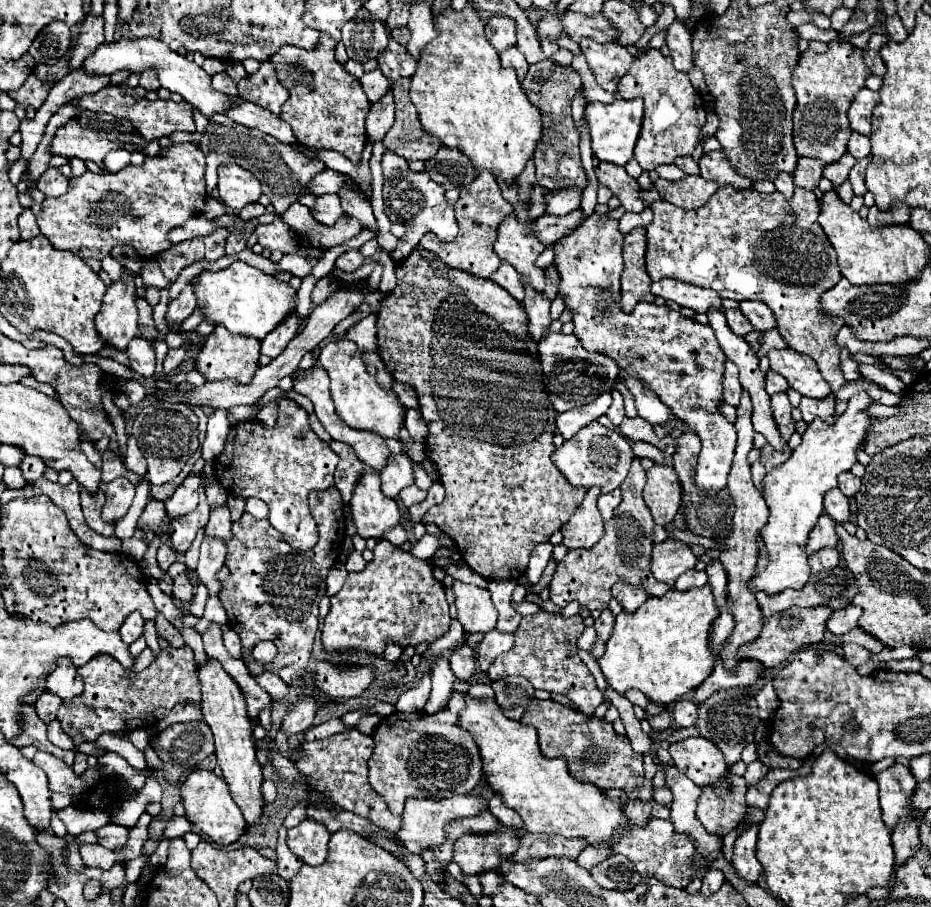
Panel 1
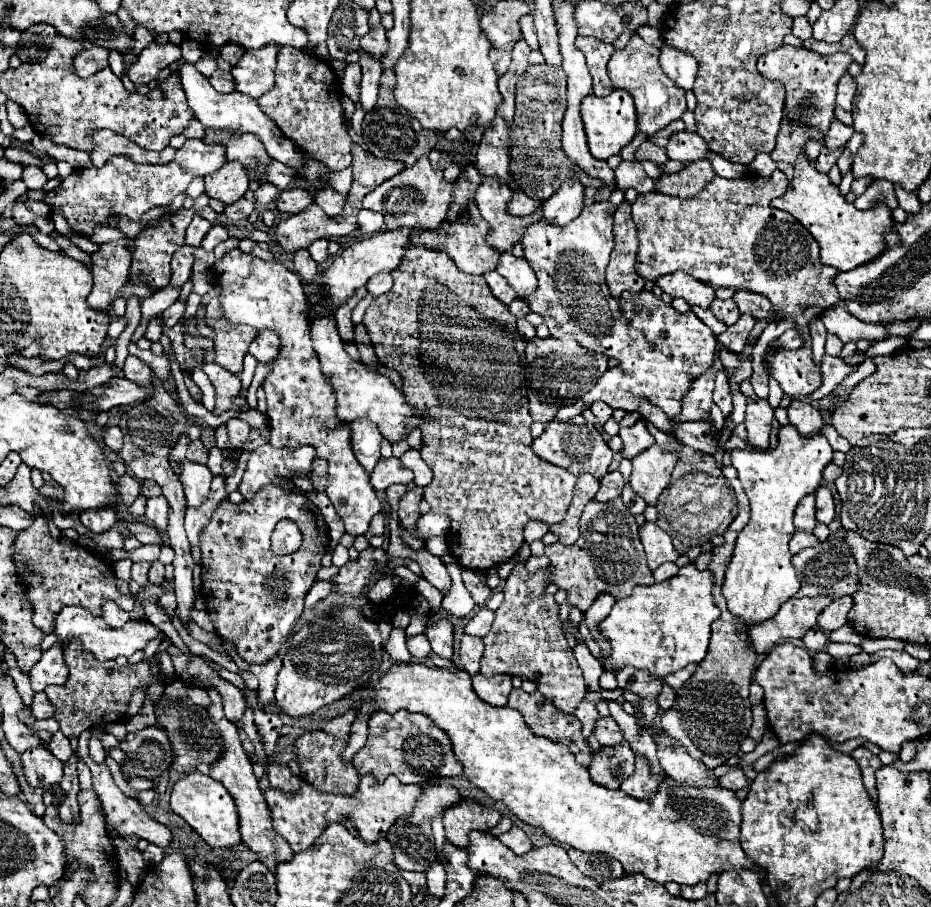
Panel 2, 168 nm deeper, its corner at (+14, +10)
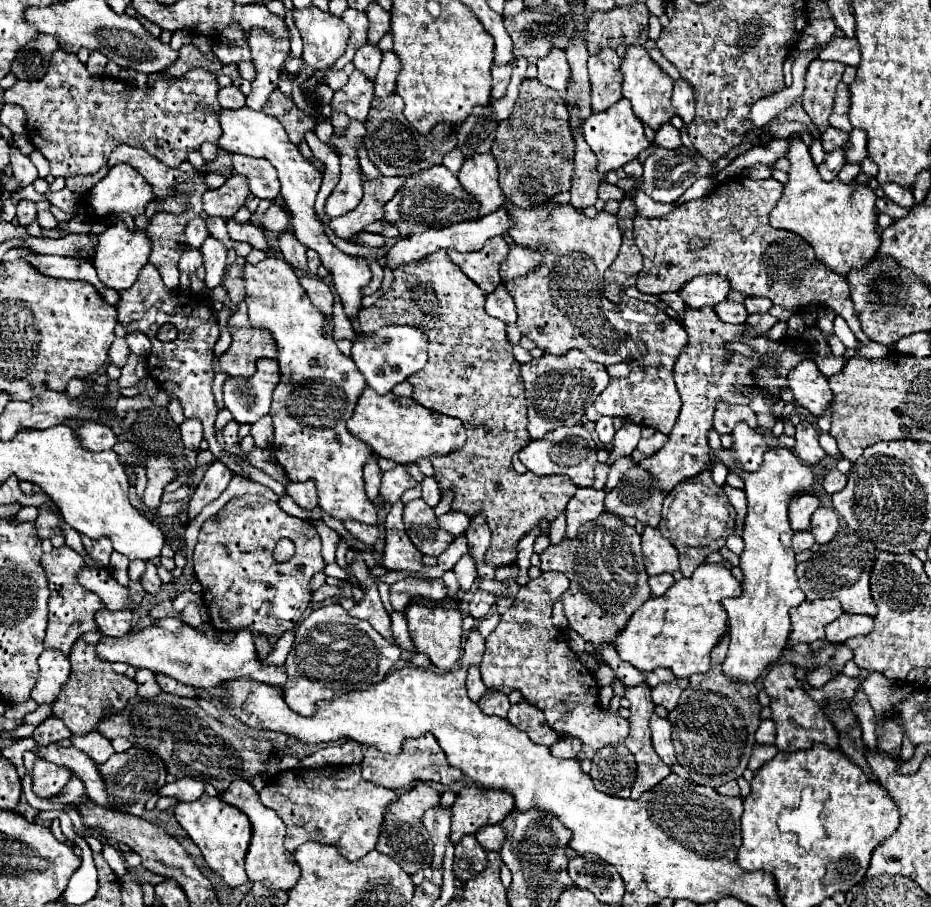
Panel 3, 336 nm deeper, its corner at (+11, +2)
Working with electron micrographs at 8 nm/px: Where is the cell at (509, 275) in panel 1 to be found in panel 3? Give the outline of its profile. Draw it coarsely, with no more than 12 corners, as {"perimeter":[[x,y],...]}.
{"perimeter":[[504,286],[486,296],[486,312],[516,322],[514,300]]}

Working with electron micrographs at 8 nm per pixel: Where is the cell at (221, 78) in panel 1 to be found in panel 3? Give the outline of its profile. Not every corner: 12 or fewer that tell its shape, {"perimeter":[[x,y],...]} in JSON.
{"perimeter":[[236,86],[220,88],[222,108],[236,110],[246,98]]}

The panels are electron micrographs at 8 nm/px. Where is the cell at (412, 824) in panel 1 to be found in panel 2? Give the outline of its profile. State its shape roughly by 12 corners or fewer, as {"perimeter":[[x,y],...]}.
{"perimeter":[[363,776],[357,796],[269,788],[273,828],[293,852],[351,818],[365,842],[387,838],[423,788]]}

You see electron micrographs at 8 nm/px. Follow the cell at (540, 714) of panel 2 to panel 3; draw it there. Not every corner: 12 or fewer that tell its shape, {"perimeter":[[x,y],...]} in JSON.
{"perimeter":[[522,700],[510,708],[508,722],[536,744],[552,746],[560,736],[544,714]]}

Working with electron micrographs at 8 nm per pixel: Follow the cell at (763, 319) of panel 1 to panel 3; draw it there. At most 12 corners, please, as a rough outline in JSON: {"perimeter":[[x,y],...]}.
{"perimeter":[[746,298],[748,314],[768,312],[772,302],[768,298]]}

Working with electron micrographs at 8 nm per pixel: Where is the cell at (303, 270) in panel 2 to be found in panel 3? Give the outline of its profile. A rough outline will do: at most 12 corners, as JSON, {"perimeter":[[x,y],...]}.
{"perimeter":[[292,232],[278,236],[282,258],[306,274],[306,246]]}

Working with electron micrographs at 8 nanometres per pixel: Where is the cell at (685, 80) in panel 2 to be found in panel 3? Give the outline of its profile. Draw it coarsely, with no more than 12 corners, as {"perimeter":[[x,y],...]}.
{"perimeter":[[684,80],[674,84],[672,106],[676,116],[694,120],[692,86]]}

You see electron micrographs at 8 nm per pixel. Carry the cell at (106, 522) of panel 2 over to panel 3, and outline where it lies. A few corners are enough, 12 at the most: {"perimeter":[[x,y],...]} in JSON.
{"perimeter":[[88,540],[82,544],[92,562],[100,568],[108,566],[112,554],[112,542]]}

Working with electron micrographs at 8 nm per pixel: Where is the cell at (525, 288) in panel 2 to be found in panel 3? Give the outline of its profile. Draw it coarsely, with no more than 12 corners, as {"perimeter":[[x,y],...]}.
{"perimeter":[[510,246],[500,264],[502,280],[514,280],[536,270],[542,254]]}

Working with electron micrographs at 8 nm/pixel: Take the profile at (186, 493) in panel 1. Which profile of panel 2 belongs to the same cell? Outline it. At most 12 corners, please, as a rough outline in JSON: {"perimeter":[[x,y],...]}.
{"perimeter":[[183,434],[179,442],[171,448],[169,460],[179,476],[181,460],[185,458],[185,450],[189,438]]}

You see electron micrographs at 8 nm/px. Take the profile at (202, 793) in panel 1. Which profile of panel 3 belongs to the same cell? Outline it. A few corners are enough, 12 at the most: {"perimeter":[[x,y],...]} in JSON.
{"perimeter":[[218,796],[174,816],[226,886],[248,880],[252,824]]}

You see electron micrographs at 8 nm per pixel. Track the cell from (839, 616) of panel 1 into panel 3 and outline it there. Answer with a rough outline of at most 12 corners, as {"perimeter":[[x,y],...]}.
{"perimeter":[[844,614],[826,626],[826,640],[842,644],[866,636],[874,618]]}

